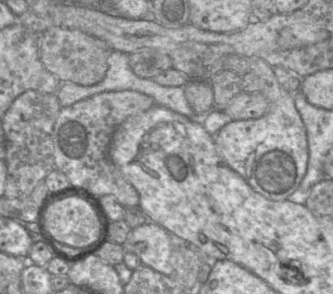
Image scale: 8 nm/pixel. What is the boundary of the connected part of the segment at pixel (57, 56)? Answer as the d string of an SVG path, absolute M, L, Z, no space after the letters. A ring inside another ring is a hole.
M54 26L39 35L39 58L61 83L73 82L90 86L101 82L106 75L112 51L112 47L105 41L77 29Z

